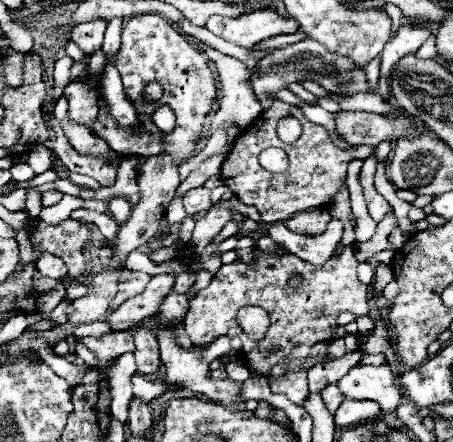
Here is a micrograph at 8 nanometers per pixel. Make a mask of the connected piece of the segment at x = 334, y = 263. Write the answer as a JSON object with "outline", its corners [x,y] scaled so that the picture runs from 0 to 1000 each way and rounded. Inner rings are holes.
{"outline":[[[777,559],[755,563],[751,581],[724,586],[711,604],[693,604],[645,572],[614,577],[570,568],[561,600],[543,600],[530,586],[508,600],[490,600],[486,613],[472,622],[468,640],[433,663],[433,672],[419,681],[419,704],[406,722],[411,753],[424,781],[455,781],[486,758],[530,762],[534,771],[530,803],[547,821],[552,839],[565,848],[583,848],[592,857],[600,889],[627,889],[645,912],[667,916],[671,903],[680,898],[675,839],[689,826],[684,812],[689,781],[706,771],[728,776],[737,767],[733,744],[742,740],[742,717],[755,706],[773,704],[781,708],[781,717],[817,708],[808,681],[812,649],[790,636],[786,604],[790,590],[781,586]],[[645,627],[662,627],[667,645],[653,654],[640,649],[636,636]],[[539,690],[565,690],[596,708],[600,735],[578,776],[552,771],[521,735],[521,704]],[[623,808],[636,812],[636,835],[627,848],[605,853],[600,830]]]}

